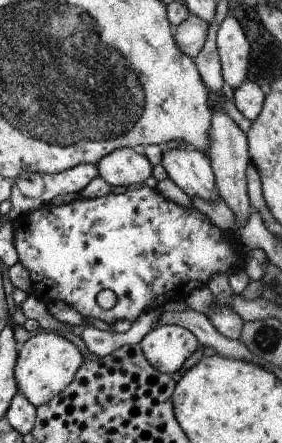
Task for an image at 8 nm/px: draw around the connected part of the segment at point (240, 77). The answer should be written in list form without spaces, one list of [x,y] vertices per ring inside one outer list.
[[[222,16],[216,33],[224,81],[234,90],[246,80],[250,43],[236,16]]]

